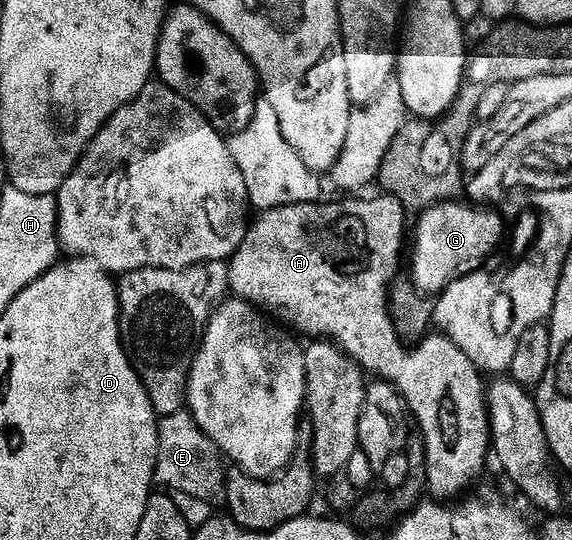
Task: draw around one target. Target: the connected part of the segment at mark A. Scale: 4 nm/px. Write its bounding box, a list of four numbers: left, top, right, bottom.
[228,193,492,501]

